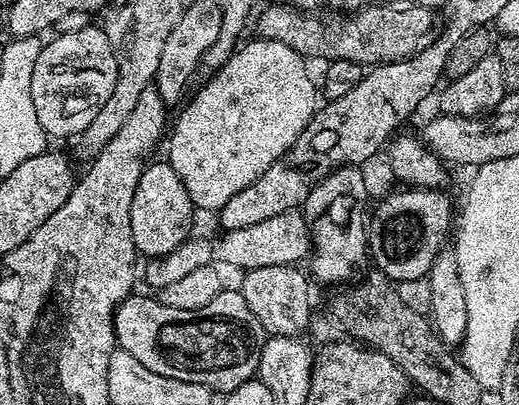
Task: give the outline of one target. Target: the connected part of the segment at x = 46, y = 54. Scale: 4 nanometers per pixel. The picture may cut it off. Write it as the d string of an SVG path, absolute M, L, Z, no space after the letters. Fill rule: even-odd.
M90 24L79 32L58 33L56 37L42 45L39 60L35 60L35 72L31 72L31 100L35 100L35 112L46 135L65 138L68 134L81 134L83 128L95 120L99 108L107 104L117 79L117 57L100 25Z

